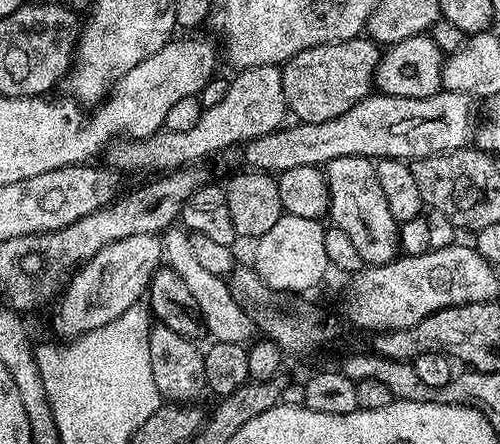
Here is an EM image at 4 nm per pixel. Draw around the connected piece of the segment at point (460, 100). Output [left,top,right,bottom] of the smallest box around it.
[245,90,472,174]

